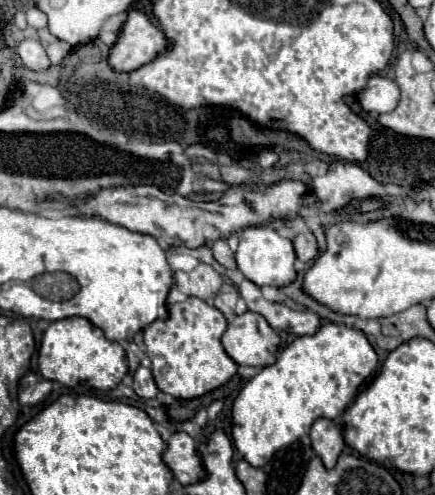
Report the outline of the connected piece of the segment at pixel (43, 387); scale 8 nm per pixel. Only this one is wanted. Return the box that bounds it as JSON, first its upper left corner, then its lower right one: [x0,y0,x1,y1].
[19,317,129,405]

